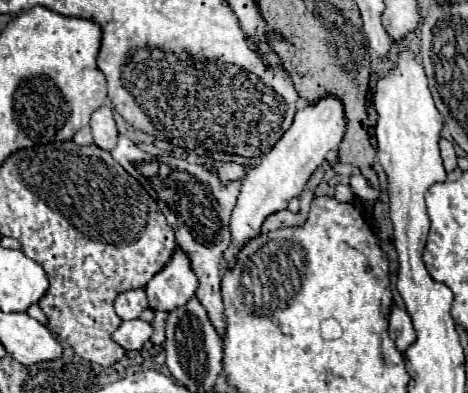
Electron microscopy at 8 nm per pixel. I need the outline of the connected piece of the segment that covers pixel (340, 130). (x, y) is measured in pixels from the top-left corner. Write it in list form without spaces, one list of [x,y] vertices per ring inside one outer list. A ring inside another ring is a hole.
[[[326,95],[314,103],[304,101],[298,109],[292,127],[284,133],[284,137],[272,147],[272,151],[262,159],[258,167],[254,167],[248,177],[244,179],[244,185],[238,195],[236,209],[232,213],[230,231],[232,231],[232,243],[224,253],[226,265],[232,267],[234,255],[252,237],[260,233],[262,221],[280,209],[286,209],[286,203],[292,197],[298,197],[312,177],[312,173],[326,161],[326,155],[340,147],[346,131],[346,115],[344,115],[344,103],[336,95]]]

